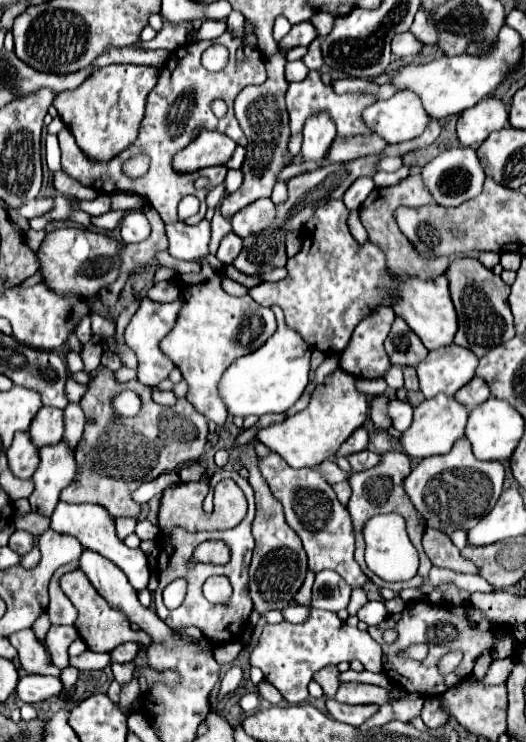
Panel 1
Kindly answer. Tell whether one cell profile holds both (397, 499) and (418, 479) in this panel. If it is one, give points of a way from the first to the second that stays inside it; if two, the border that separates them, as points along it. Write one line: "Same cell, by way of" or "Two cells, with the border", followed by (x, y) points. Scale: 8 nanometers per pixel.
Two cells, with the border (413, 465), (411, 473), (404, 479), (403, 486), (412, 505), (418, 511), (420, 518)

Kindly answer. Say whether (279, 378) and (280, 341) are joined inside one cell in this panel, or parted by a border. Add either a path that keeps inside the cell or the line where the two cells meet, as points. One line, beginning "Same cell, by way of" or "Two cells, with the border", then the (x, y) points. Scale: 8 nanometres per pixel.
Same cell, by way of (279, 360)

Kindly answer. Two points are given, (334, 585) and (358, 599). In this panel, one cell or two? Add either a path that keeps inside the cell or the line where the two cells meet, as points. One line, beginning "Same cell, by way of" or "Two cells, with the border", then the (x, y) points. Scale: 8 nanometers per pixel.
Two cells, with the border (346, 609), (348, 603), (350, 602), (351, 592), (353, 591), (353, 588)

